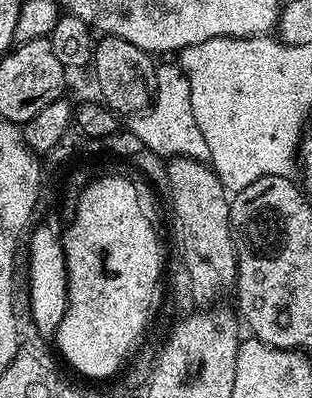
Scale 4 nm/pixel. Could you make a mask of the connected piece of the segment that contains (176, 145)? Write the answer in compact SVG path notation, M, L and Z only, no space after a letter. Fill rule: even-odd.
M161 62L157 66L152 102L143 111L131 116L130 123L141 148L165 157L208 159L206 137L202 137L202 129L198 129L198 121L194 121L194 105L190 105L190 81L179 62Z

